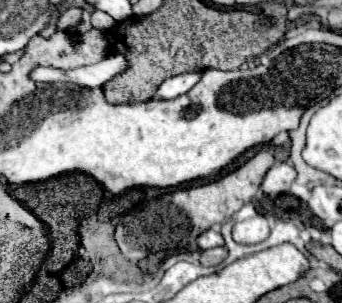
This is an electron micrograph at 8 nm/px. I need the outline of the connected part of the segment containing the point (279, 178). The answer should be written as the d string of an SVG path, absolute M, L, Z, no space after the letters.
M276 162L268 174L264 176L262 182L262 190L268 196L280 196L280 194L288 194L290 184L296 180L296 170L290 162Z

